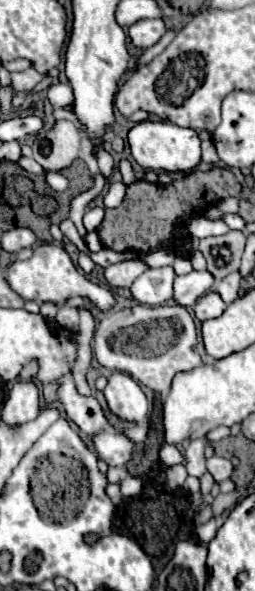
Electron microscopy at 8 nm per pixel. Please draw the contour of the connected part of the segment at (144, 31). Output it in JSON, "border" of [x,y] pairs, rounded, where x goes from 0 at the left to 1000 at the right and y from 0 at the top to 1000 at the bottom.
{"border":[[[549,32],[541,39],[510,42],[502,49],[502,63],[518,69],[518,76],[533,76],[541,83],[580,83],[604,73],[620,73],[620,66],[651,56],[651,46],[635,39],[635,32]]]}

